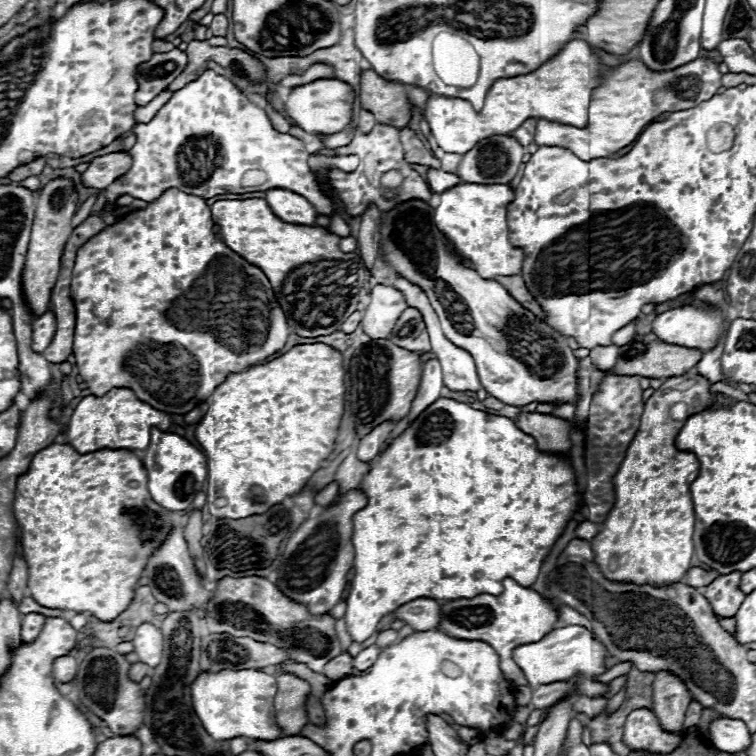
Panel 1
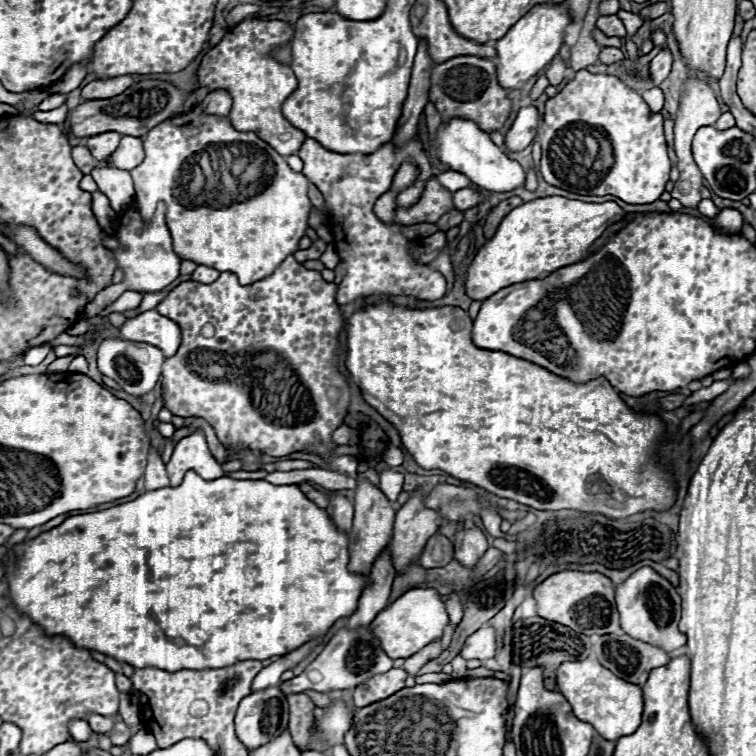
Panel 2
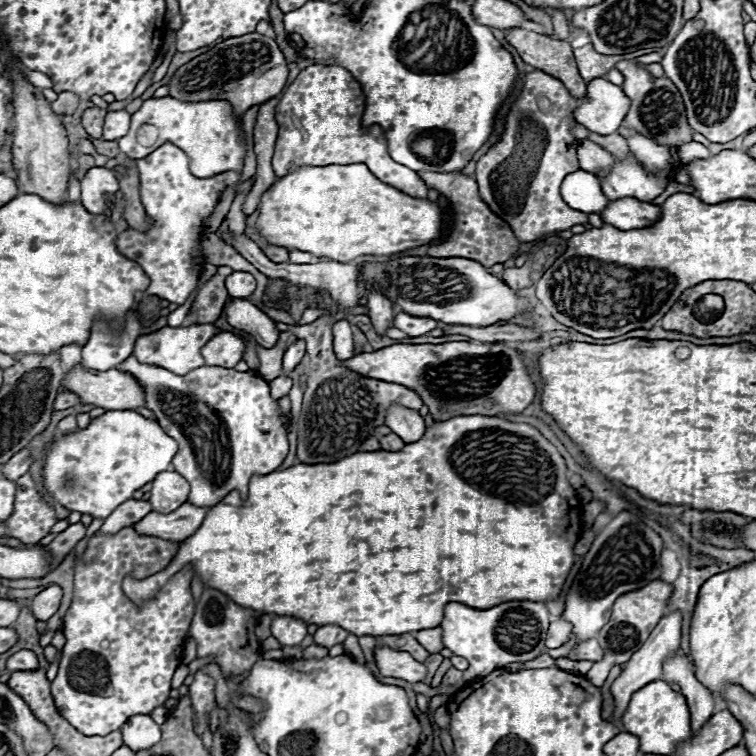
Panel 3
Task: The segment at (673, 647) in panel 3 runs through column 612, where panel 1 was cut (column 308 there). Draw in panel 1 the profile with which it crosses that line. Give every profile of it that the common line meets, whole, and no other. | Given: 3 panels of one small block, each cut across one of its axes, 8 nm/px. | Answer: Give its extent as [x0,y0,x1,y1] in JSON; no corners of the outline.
[274,674,310,736]

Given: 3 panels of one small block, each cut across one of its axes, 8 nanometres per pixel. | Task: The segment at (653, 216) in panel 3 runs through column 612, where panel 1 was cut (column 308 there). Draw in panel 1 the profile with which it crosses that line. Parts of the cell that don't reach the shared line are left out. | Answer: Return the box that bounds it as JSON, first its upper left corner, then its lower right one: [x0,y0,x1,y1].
[266,188,316,226]

